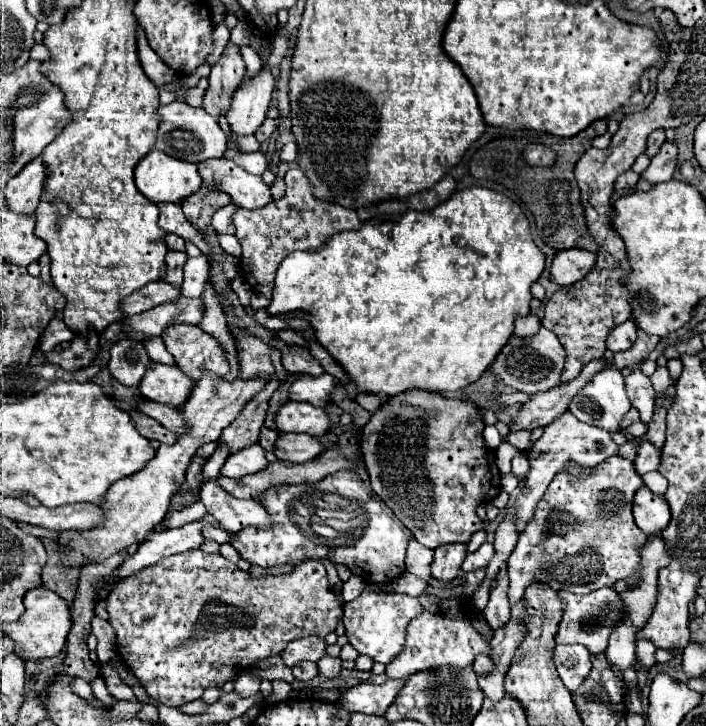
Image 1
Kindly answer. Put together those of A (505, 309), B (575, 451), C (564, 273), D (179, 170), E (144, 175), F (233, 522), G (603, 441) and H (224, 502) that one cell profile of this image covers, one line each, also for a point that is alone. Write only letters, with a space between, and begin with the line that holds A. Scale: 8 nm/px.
A
B G
C
D E
F H

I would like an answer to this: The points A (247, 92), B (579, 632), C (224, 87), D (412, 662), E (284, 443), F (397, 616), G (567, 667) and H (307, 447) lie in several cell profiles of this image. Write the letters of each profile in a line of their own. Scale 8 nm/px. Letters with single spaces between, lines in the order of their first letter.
A
B
C
D
E H
F
G

